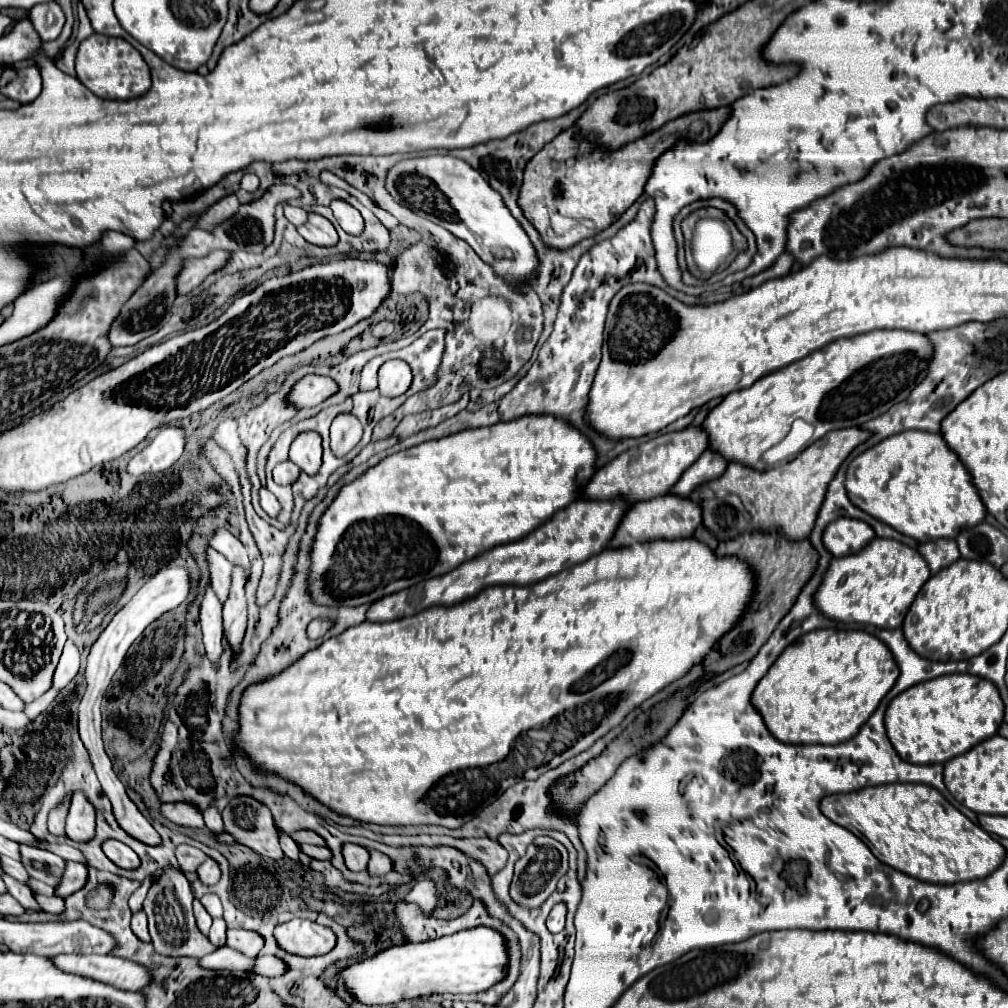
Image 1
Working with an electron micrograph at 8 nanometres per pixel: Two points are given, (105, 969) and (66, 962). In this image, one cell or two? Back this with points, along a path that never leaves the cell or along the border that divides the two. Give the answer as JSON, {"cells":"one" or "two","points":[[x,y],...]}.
{"cells":"one","points":[[104,970]]}

